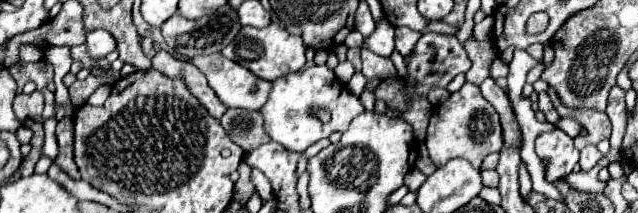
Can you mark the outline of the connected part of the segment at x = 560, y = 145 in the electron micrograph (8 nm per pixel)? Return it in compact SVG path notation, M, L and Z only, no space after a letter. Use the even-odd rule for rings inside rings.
M562 131L540 133L536 137L536 153L540 159L546 159L546 181L554 183L556 179L568 175L578 163L580 151L574 147L572 137Z

